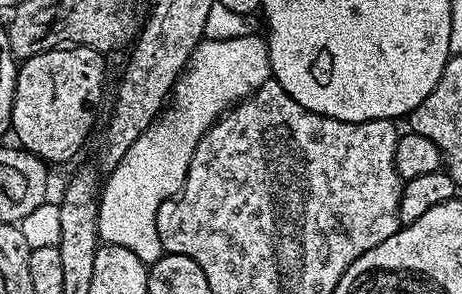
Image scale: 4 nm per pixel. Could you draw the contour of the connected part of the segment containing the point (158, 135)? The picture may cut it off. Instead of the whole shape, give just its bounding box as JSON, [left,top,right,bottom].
[98,35,272,266]

